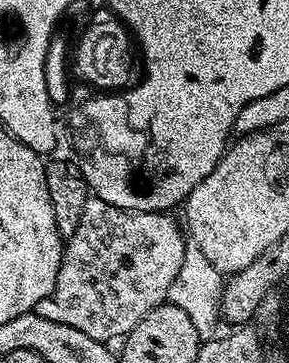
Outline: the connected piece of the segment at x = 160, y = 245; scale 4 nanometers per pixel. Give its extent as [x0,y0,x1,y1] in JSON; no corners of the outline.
[37,194,189,342]

